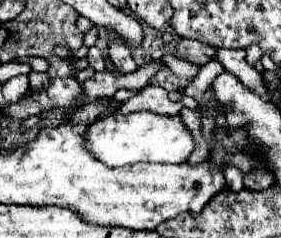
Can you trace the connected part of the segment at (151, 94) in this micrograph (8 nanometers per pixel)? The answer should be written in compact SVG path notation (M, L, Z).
M147 85L134 97L117 106L117 113L129 114L130 112L151 111L160 115L179 115L184 105L172 102L168 92L157 85Z

